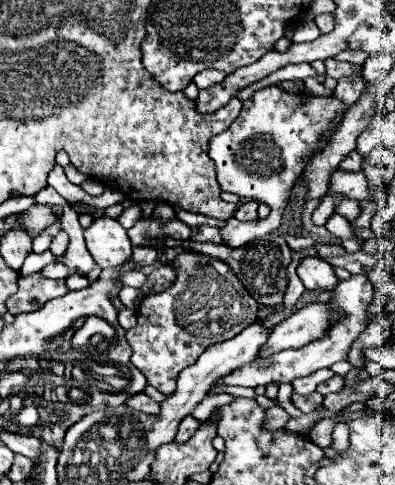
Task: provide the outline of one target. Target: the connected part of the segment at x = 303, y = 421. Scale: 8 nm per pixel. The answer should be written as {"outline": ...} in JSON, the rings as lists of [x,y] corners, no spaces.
{"outline":[[[320,405],[310,414],[305,414],[299,418],[291,417],[286,423],[285,428],[292,432],[305,433],[305,431],[310,429],[310,426],[314,422],[315,418],[325,411],[325,408]]]}

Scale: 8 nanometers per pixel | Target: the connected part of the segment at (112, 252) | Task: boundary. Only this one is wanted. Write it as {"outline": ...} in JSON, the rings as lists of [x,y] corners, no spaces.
{"outline":[[[108,216],[96,218],[90,228],[84,230],[86,248],[102,269],[118,267],[132,256],[132,244],[126,230],[118,220]]]}

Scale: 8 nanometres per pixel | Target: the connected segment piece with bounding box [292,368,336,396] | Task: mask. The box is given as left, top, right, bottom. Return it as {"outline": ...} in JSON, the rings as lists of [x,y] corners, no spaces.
{"outline":[[[322,368],[322,372],[314,372],[314,374],[310,374],[310,376],[306,376],[306,378],[300,378],[300,380],[294,380],[292,382],[292,386],[294,386],[294,392],[298,392],[298,394],[310,394],[310,392],[314,392],[316,390],[316,386],[320,384],[320,382],[326,382],[326,380],[330,380],[330,378],[334,378],[336,374],[330,370],[330,368]]]}

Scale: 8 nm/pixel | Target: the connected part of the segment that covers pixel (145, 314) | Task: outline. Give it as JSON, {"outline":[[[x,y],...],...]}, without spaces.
{"outline":[[[186,250],[176,254],[170,266],[176,272],[174,284],[162,292],[146,294],[136,310],[138,324],[126,332],[126,340],[132,348],[132,362],[138,366],[138,370],[142,370],[148,386],[154,386],[166,396],[174,394],[180,370],[194,364],[208,346],[230,340],[232,336],[254,324],[254,320],[258,318],[258,302],[246,292],[246,288],[242,288],[242,282],[238,282],[234,270],[224,260],[214,260],[212,256],[206,256],[202,252]]]}

